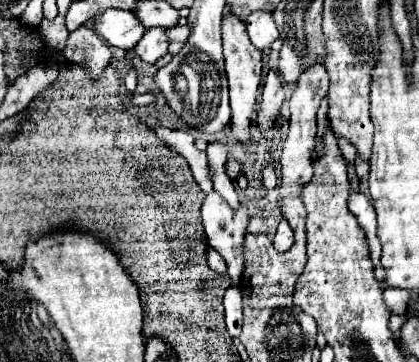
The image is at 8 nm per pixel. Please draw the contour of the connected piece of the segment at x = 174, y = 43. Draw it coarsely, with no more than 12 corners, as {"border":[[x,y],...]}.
{"border":[[177,25],[167,29],[169,53],[175,55],[189,39],[189,27]]}

